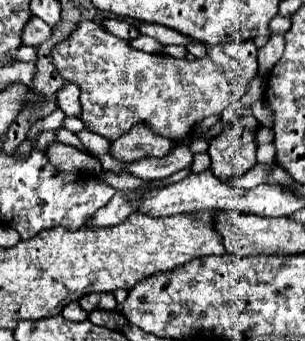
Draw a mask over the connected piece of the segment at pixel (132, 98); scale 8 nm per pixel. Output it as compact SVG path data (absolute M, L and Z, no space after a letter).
M82 21L80 27L76 27L76 31L72 33L72 37L68 37L66 41L54 47L52 59L60 75L82 89L80 119L86 123L90 131L114 141L120 135L124 135L132 125L142 121L148 123L156 133L176 141L186 135L190 137L192 125L196 121L202 121L210 115L220 115L226 105L234 103L246 91L250 79L258 73L256 53L258 49L254 41L230 41L230 43L212 45L202 59L194 59L194 61L176 59L164 53L152 55L134 49L126 39L108 33L100 23Z

